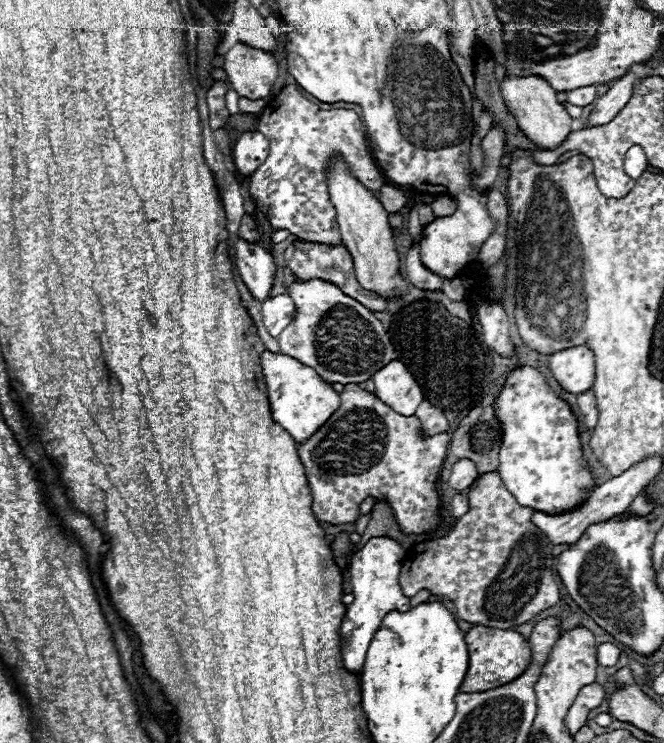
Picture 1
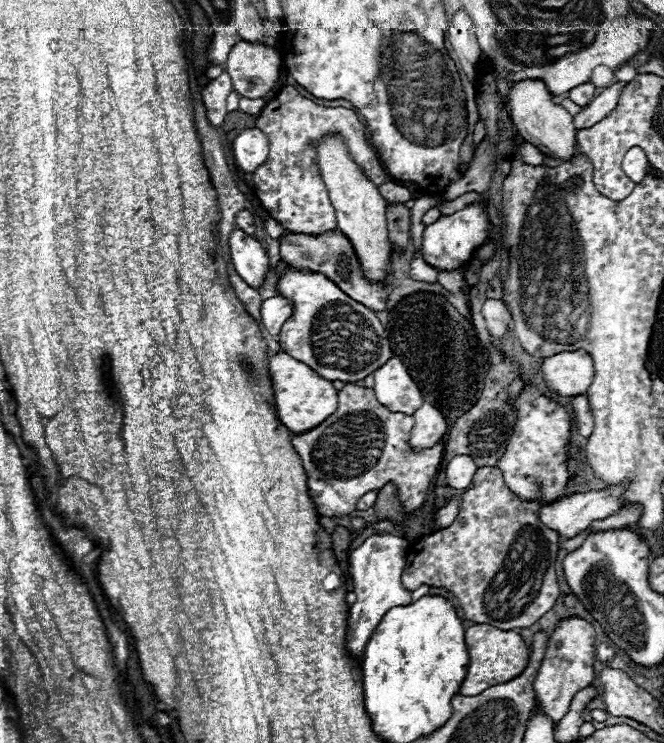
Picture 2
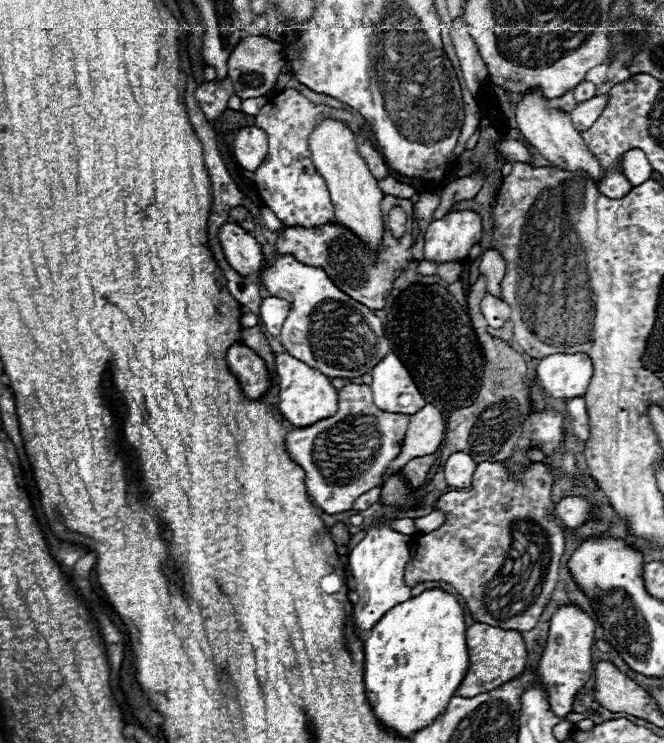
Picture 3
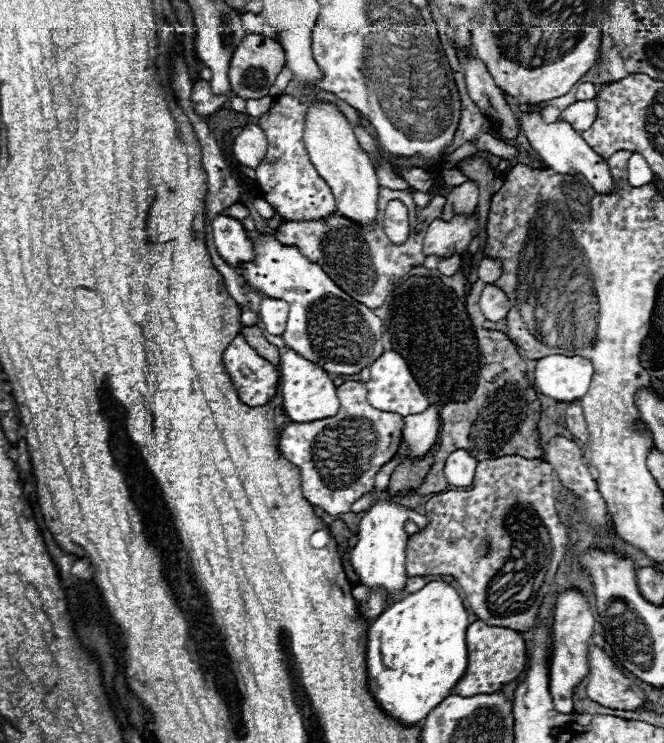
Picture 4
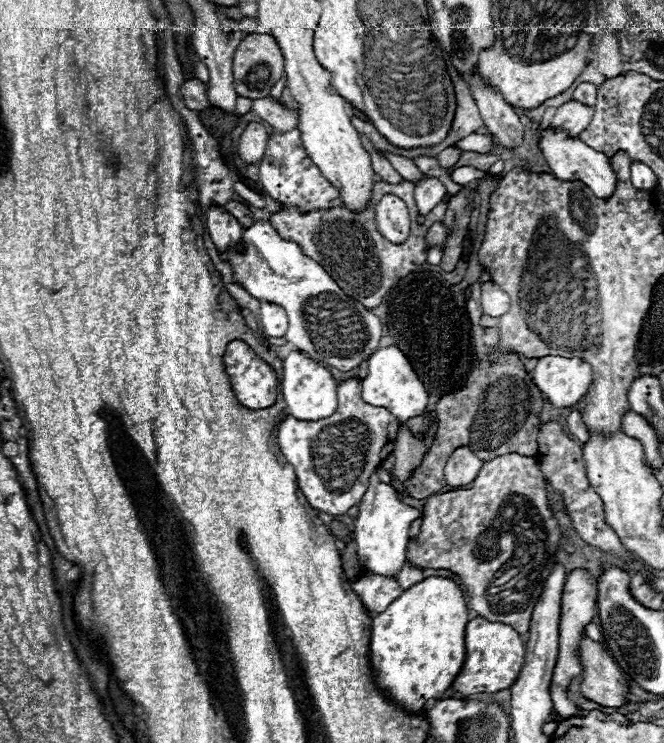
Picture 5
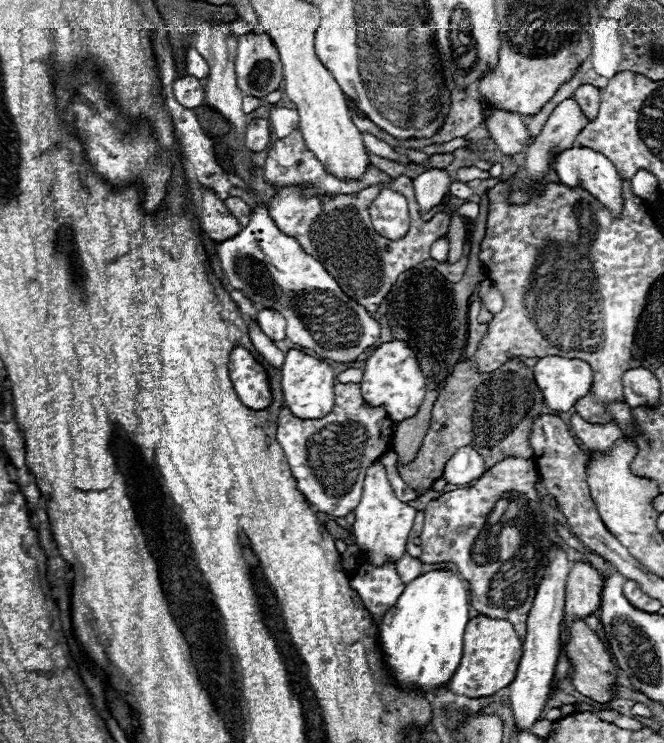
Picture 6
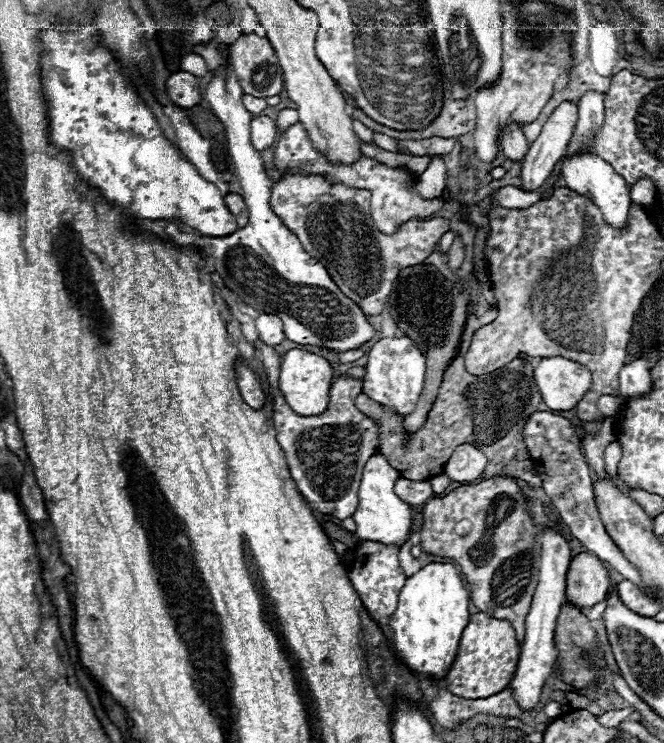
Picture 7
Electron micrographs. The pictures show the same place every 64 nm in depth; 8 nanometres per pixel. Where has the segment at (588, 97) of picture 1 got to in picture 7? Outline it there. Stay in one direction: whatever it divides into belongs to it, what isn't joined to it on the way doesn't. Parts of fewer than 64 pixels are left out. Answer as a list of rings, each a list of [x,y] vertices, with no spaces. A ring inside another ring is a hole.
[[[586,92],[578,102],[578,128],[574,138],[570,140],[566,154],[576,154],[582,150],[592,150],[584,140],[592,136],[592,132],[604,122],[604,96],[600,92]]]

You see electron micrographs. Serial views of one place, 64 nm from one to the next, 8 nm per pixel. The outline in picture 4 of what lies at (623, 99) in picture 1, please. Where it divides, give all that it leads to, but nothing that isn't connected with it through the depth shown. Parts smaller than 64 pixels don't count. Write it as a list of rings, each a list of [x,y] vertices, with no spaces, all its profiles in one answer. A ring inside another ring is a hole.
[[[596,98],[594,100],[580,100],[580,102],[574,102],[572,106],[568,106],[566,110],[562,110],[560,120],[570,122],[574,130],[582,132],[592,126],[592,122],[596,120],[596,114],[598,114]]]

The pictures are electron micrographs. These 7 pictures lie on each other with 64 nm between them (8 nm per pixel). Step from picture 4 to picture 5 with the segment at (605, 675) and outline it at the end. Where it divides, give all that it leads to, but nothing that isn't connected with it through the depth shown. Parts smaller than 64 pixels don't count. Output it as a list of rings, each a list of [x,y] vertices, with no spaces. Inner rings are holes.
[[[584,636],[580,644],[580,660],[584,666],[580,684],[582,696],[610,708],[622,708],[628,704],[626,694],[630,690],[626,678],[602,644]]]

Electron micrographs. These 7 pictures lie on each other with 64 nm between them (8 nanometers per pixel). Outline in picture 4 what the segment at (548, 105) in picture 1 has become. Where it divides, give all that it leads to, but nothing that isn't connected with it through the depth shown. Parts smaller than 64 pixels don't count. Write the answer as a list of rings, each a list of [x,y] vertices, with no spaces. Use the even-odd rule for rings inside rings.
[[[538,110],[522,112],[518,122],[520,122],[520,130],[526,134],[530,146],[536,150],[536,154],[544,160],[544,164],[548,168],[556,170],[558,174],[584,174],[586,180],[592,184],[592,188],[596,188],[596,192],[600,192],[600,194],[610,192],[614,178],[610,174],[608,162],[602,156],[598,156],[568,122],[558,120],[558,122],[548,124],[542,120],[542,114]]]

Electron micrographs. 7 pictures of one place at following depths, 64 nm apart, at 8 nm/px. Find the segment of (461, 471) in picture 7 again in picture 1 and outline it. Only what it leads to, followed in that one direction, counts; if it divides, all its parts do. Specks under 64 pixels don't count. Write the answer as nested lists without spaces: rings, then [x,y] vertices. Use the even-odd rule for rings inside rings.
[[[460,460],[454,464],[454,470],[452,470],[452,476],[448,480],[448,484],[454,488],[454,490],[466,490],[468,486],[472,486],[478,478],[478,470],[474,466],[472,460]]]

